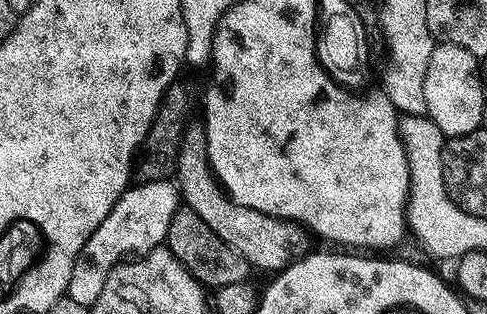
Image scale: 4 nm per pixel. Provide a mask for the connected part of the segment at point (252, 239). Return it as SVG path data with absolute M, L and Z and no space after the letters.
M192 123L183 133L183 141L179 147L179 166L177 169L177 187L182 203L192 208L206 224L223 239L234 252L239 252L252 269L264 268L270 274L278 274L292 263L291 256L291 228L292 225L285 220L278 220L276 216L261 214L257 210L249 210L245 206L235 203L226 192L223 191L215 173L211 168L211 161L207 159L207 134L202 123Z

